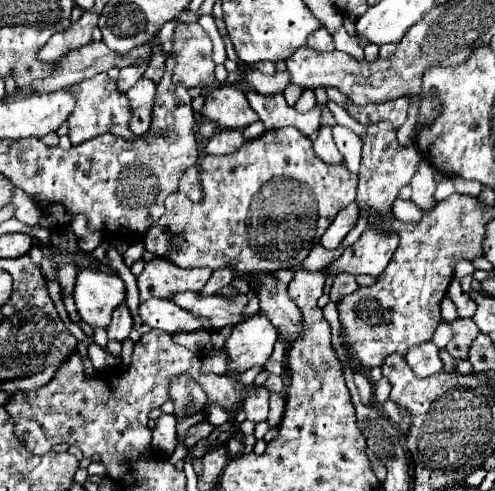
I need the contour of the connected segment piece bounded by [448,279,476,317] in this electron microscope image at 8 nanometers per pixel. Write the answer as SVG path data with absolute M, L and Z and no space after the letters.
M458 279L452 281L452 285L450 285L450 289L448 289L448 295L452 297L454 305L458 307L458 317L472 317L472 315L474 315L476 305L474 305L474 301L472 301L472 297L470 297L468 293L460 291Z

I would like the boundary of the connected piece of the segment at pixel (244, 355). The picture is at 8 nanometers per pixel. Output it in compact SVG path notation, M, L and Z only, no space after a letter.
M254 315L244 323L238 323L224 345L228 355L228 371L244 373L252 367L264 365L272 355L276 339L278 333L266 315Z

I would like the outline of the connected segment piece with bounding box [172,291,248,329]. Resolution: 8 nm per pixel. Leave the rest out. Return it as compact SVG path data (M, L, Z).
M176 293L172 295L172 301L180 305L182 309L204 315L210 319L212 327L226 327L226 325L236 325L238 321L244 321L244 309L248 305L246 295L236 295L234 299L222 299L222 297L202 297L198 293Z

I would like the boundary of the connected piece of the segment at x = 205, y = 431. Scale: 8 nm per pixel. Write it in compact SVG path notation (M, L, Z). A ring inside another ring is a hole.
M202 421L202 423L198 423L198 425L192 425L192 427L188 429L186 439L184 439L186 447L188 447L188 449L190 449L190 447L194 447L198 441L206 439L212 431L214 431L214 425L212 425L210 421Z

